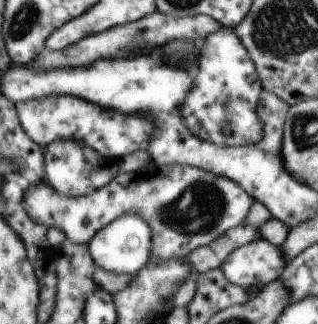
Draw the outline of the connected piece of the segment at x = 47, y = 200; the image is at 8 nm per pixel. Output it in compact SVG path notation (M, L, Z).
M178 164L150 166L147 172L141 174L139 178L129 180L131 175L119 175L113 182L104 186L101 190L93 194L80 197L68 197L61 194L47 180L26 187L24 196L26 213L39 224L49 228L60 228L65 232L65 238L72 243L89 245L95 235L110 225L115 219L127 215L142 215L154 232L154 246L150 258L157 263L170 258L183 259L187 254L200 246L209 245L217 237L221 237L224 232L235 228L241 220L245 219L245 214L249 212L254 200L250 194L233 182L231 179L214 175L209 171L201 170L197 167L181 166Z

